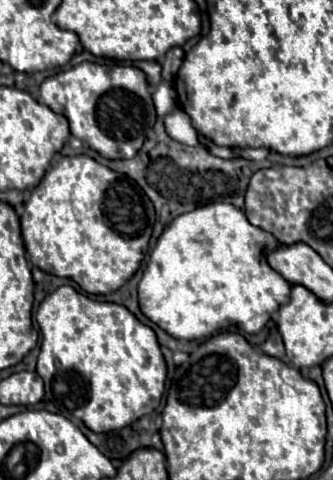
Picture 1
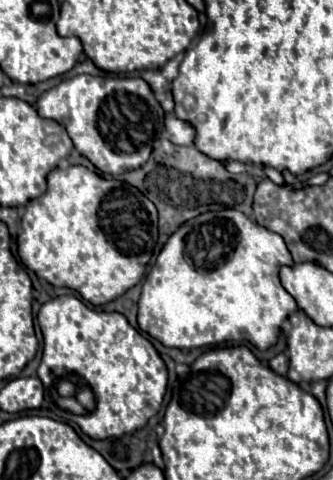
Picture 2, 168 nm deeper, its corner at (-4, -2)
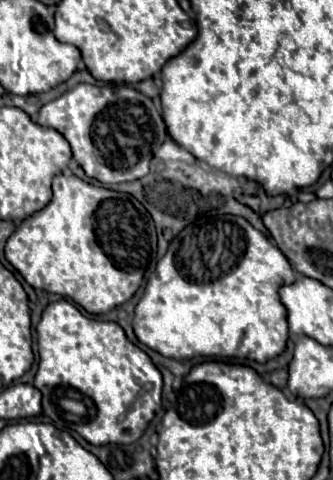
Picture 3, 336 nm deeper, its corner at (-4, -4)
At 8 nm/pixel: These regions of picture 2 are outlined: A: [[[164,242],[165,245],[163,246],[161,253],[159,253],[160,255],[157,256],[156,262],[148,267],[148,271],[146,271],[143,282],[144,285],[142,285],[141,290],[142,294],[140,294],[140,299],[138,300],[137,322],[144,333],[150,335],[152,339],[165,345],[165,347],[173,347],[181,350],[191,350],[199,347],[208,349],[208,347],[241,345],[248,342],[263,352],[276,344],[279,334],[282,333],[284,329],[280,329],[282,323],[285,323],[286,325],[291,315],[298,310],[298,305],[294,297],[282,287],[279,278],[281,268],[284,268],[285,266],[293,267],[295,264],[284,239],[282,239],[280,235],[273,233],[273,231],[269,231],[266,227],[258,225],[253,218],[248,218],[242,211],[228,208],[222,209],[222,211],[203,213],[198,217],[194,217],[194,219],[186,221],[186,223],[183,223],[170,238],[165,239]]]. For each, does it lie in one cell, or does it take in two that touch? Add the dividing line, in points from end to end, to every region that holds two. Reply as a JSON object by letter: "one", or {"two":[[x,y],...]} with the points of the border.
{"A":"one"}

